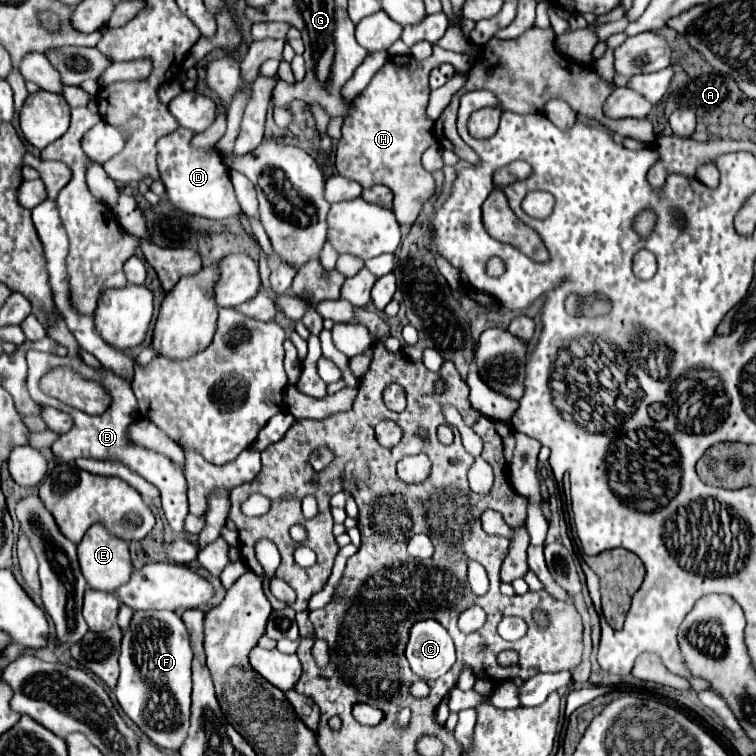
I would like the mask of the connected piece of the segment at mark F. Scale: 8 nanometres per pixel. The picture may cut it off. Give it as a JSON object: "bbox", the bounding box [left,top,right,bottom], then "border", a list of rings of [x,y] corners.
{"bbox":[114,611,192,751],"border":[[[134,611],[132,623],[122,637],[120,651],[120,679],[114,695],[122,711],[158,745],[164,749],[178,751],[186,739],[190,727],[190,691],[192,691],[192,647],[190,635],[182,619],[174,611]]]}

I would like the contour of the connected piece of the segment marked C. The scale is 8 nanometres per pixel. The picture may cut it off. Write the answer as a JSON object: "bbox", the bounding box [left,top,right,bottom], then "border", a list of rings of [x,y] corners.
{"bbox":[406,619,456,681],"border":[[[434,619],[428,621],[420,621],[410,629],[410,641],[406,645],[406,659],[410,661],[410,669],[424,681],[434,681],[438,677],[442,677],[456,661],[454,655],[454,643],[450,633]]]}

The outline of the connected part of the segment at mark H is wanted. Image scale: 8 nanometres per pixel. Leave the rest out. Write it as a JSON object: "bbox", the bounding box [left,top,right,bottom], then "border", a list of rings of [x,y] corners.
{"bbox":[336,47,472,225],"border":[[[434,47],[434,53],[426,61],[416,61],[410,55],[404,57],[390,57],[384,67],[372,77],[370,85],[352,101],[350,113],[346,115],[346,121],[342,125],[342,139],[336,145],[336,169],[342,177],[350,177],[352,181],[358,181],[362,187],[372,187],[372,185],[388,185],[394,193],[394,215],[400,225],[412,225],[424,205],[434,195],[434,179],[432,175],[422,167],[420,157],[422,153],[436,143],[432,127],[434,123],[426,117],[426,105],[428,105],[428,75],[430,71],[440,65],[440,63],[450,63],[454,69],[470,69],[472,67],[472,57],[466,53],[452,53],[444,51],[440,47]]]}

